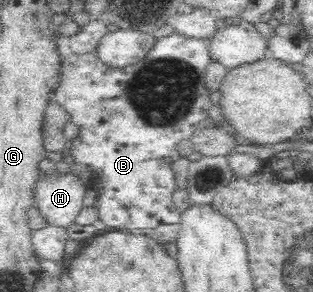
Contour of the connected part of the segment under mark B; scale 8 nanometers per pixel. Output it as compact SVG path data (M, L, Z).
M177 32L157 39L153 45L153 50L150 50L143 60L124 66L123 68L105 64L96 52L71 52L71 54L64 58L62 64L62 81L53 99L67 111L68 120L79 127L79 136L72 140L73 146L70 148L69 153L75 163L87 165L90 170L92 180L88 182L89 188L99 193L99 198L97 198L95 205L99 213L100 226L110 229L117 228L117 230L123 232L141 232L145 228L152 228L153 230L160 224L175 224L180 222L182 212L173 203L172 197L173 192L177 188L173 163L181 158L177 151L179 142L190 138L193 133L194 124L208 118L208 110L210 109L209 106L211 106L209 95L212 92L207 88L206 68L211 60L212 58L205 40L199 40Z

